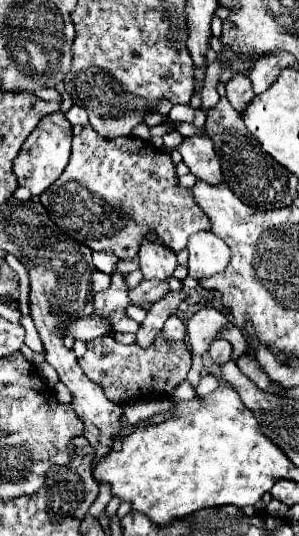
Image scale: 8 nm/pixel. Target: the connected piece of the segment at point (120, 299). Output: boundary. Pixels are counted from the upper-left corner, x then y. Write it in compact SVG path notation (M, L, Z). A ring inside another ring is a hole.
M114 271L110 275L110 287L104 291L94 293L94 313L100 317L106 317L114 331L126 331L136 333L140 325L124 315L124 309L128 307L128 285L126 275Z

